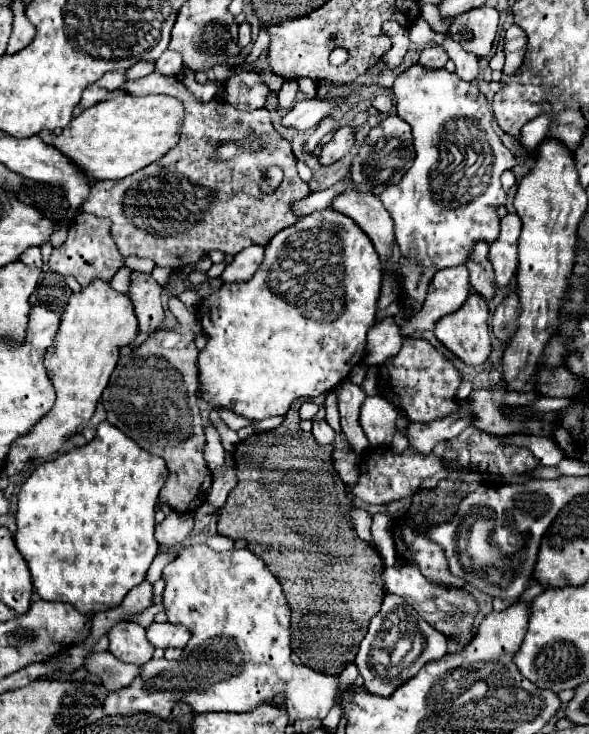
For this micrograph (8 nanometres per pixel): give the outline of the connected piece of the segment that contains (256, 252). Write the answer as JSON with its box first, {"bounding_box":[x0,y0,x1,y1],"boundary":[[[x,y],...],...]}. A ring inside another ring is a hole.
{"bounding_box":[220,245,264,285],"boundary":[[[250,245],[244,251],[240,251],[234,261],[222,271],[220,279],[222,283],[230,285],[230,283],[242,283],[252,279],[252,275],[256,273],[258,265],[264,259],[264,247],[262,245]]]}

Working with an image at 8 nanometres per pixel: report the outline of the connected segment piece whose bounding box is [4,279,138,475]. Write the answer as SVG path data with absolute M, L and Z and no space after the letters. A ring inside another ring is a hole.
M96 279L80 293L72 295L66 311L60 317L58 335L44 357L48 377L56 389L56 403L40 419L40 423L30 429L30 433L18 437L12 443L4 461L4 471L8 475L20 473L30 459L56 453L72 435L82 433L82 429L94 415L98 399L116 367L118 349L122 345L128 345L136 337L136 333L138 321L134 317L128 295L116 293L110 283Z

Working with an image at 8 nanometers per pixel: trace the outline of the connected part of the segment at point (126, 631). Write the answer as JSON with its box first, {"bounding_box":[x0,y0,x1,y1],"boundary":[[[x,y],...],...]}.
{"bounding_box":[108,621,154,665],"boundary":[[[126,621],[116,623],[110,629],[108,639],[110,639],[108,651],[114,657],[122,659],[124,663],[144,665],[146,661],[152,659],[154,647],[146,639],[146,629],[136,623],[126,623]]]}

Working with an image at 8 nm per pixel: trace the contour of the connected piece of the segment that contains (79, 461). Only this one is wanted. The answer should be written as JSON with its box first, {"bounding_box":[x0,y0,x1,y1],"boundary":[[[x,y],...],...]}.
{"bounding_box":[14,423,168,615],"boundary":[[[100,423],[96,435],[98,437],[88,445],[46,461],[26,479],[18,493],[18,529],[14,535],[40,599],[70,603],[84,615],[120,605],[128,591],[146,579],[148,567],[158,553],[158,541],[154,539],[154,507],[168,473],[162,459],[140,449],[110,423]]]}

